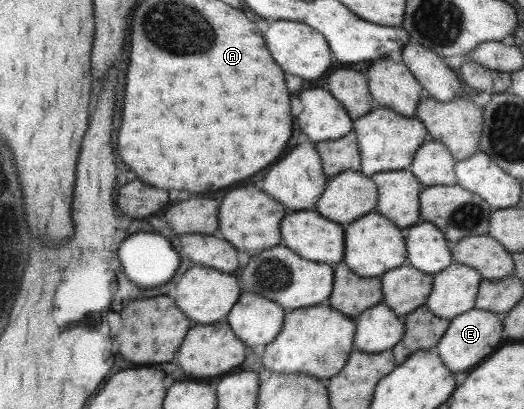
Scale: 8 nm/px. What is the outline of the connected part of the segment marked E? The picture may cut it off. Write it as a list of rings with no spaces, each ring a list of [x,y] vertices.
[[[472,307],[449,320],[447,329],[440,337],[438,344],[435,344],[429,351],[440,358],[448,371],[464,372],[464,370],[474,368],[478,362],[482,362],[498,346],[498,342],[504,342],[503,334],[500,315]]]

